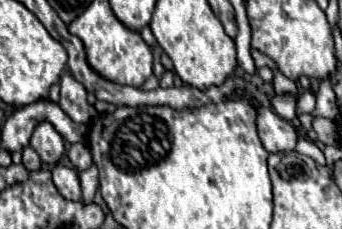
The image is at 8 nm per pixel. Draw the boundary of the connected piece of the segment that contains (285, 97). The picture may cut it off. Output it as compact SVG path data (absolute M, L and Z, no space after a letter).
M275 94L271 98L273 112L285 120L293 120L297 116L297 98L293 94Z

